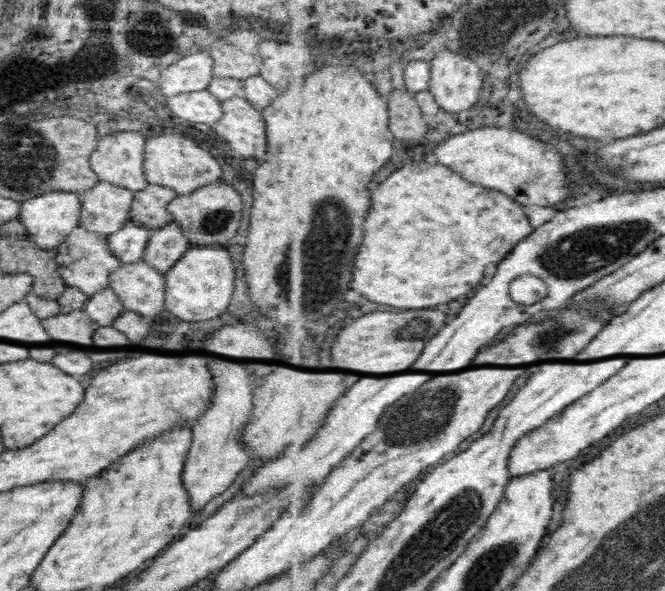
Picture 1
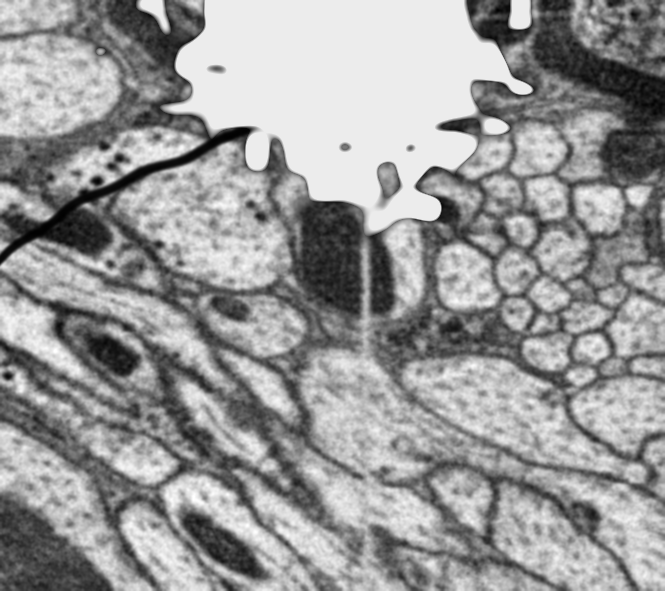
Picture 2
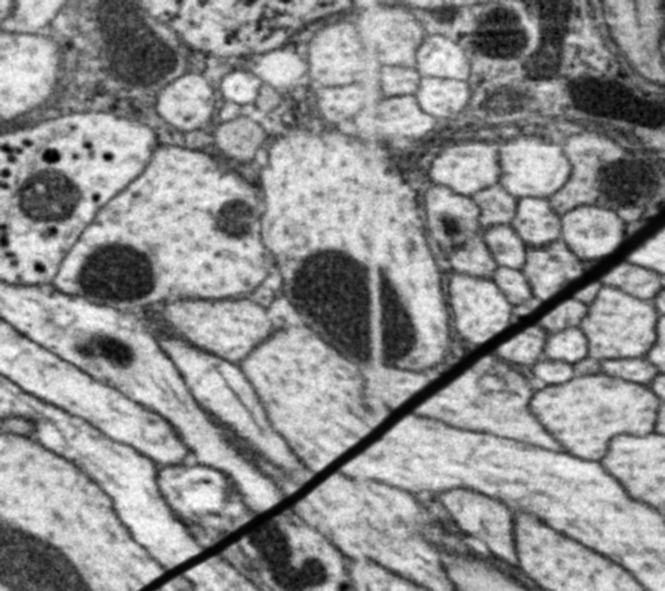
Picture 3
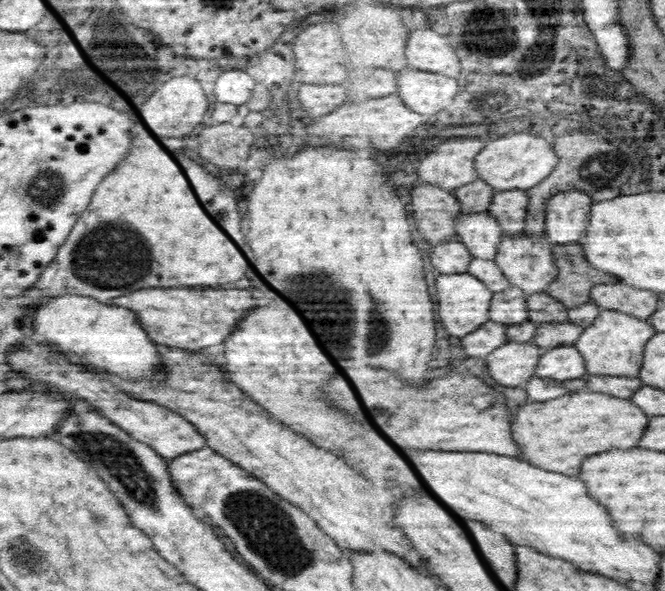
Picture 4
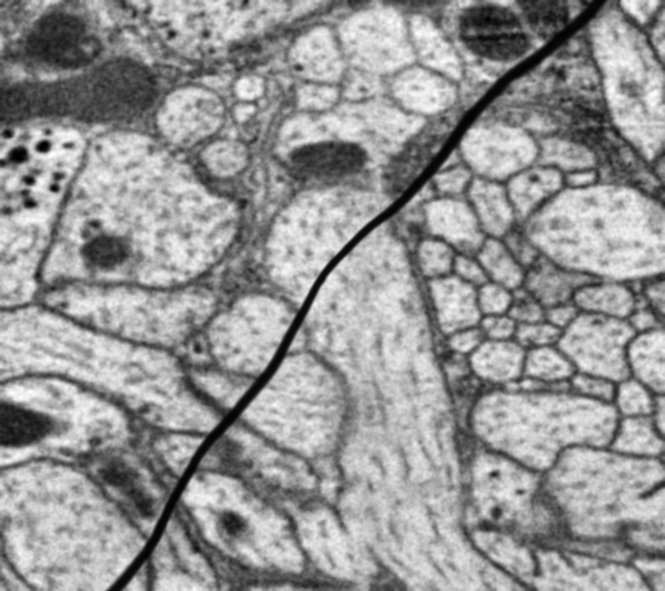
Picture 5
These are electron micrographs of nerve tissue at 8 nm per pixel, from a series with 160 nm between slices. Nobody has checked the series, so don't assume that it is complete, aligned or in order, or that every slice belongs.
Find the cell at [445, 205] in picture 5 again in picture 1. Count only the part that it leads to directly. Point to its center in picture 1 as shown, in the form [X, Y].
[126, 245]

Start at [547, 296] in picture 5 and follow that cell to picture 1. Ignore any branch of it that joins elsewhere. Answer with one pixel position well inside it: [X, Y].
[11, 252]

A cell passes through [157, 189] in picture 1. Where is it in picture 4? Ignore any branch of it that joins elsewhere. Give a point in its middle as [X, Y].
[477, 198]

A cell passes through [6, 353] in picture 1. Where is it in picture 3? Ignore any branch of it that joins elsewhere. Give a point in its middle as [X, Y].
[642, 371]

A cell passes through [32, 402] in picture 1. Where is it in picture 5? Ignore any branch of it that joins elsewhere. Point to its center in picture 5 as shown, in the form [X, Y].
[533, 427]

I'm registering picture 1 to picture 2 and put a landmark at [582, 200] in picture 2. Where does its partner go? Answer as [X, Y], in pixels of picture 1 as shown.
[78, 213]

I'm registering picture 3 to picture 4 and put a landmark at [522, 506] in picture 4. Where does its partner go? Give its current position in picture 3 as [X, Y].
[526, 488]

